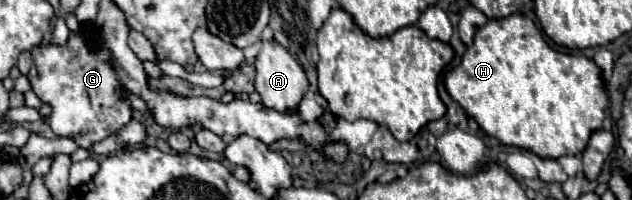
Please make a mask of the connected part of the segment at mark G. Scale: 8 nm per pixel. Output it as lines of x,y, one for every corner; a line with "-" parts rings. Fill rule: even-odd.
80,31
78,35
70,33
70,39
64,47
46,43
34,47
34,63
28,73
28,79
40,101
52,105
52,115
48,119
52,131
58,137
70,137
76,141
78,147
92,151
94,143
106,139
130,121
132,109
128,101
122,99
126,87
120,83
114,69
108,65
110,55
102,49
90,51
86,39
88,31

